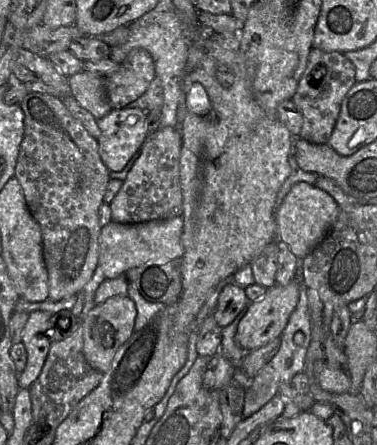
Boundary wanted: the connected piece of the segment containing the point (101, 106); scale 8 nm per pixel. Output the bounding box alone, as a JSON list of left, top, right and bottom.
[68,71,112,120]

